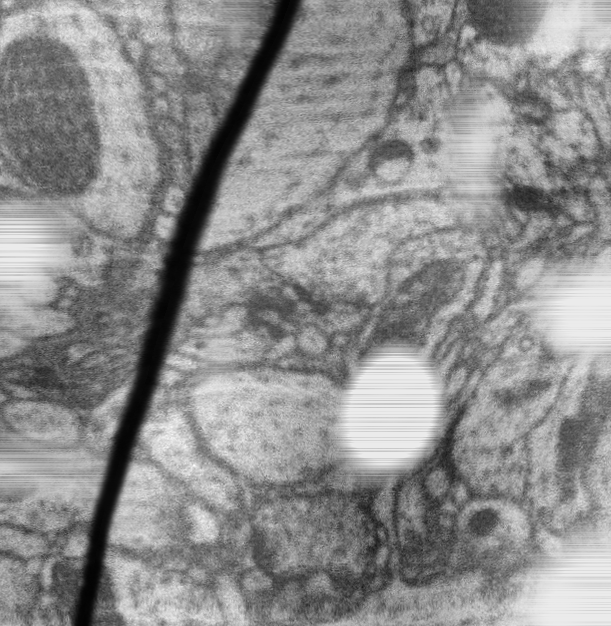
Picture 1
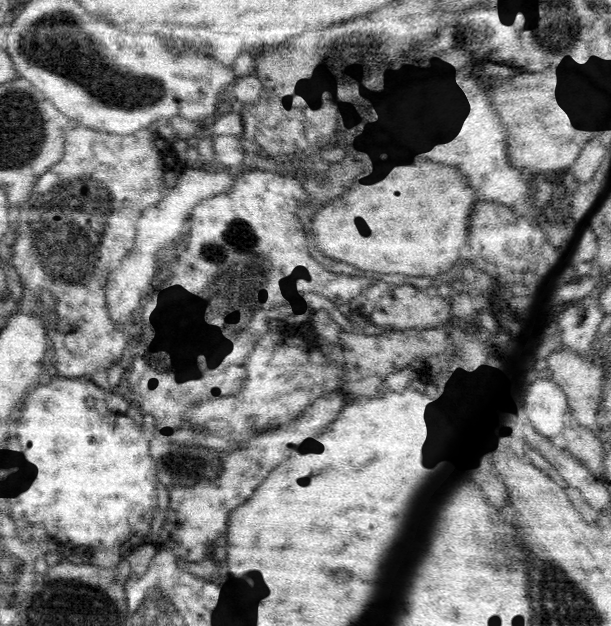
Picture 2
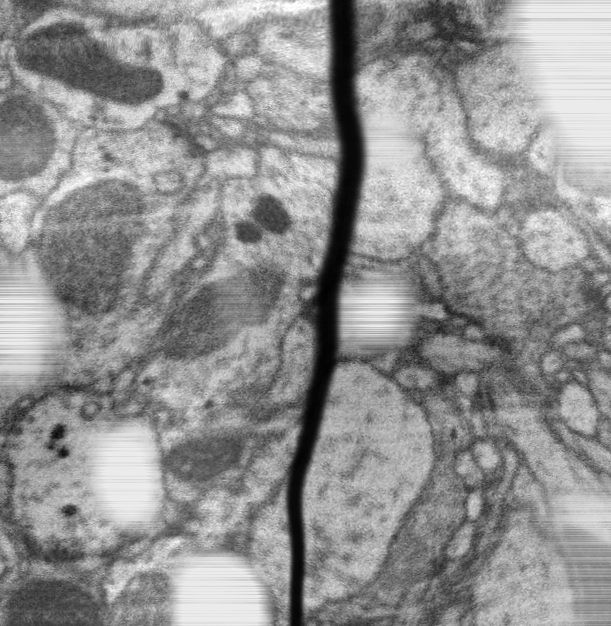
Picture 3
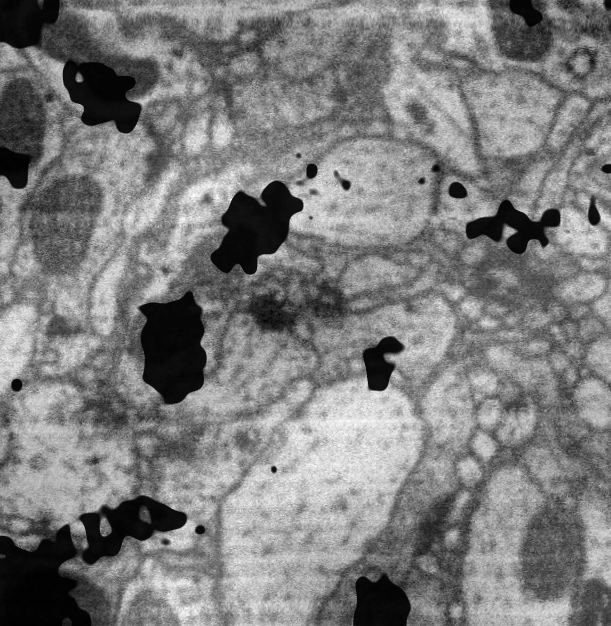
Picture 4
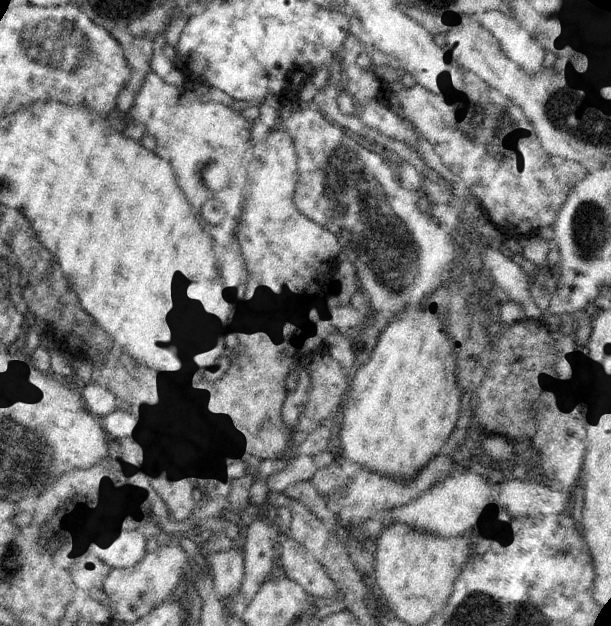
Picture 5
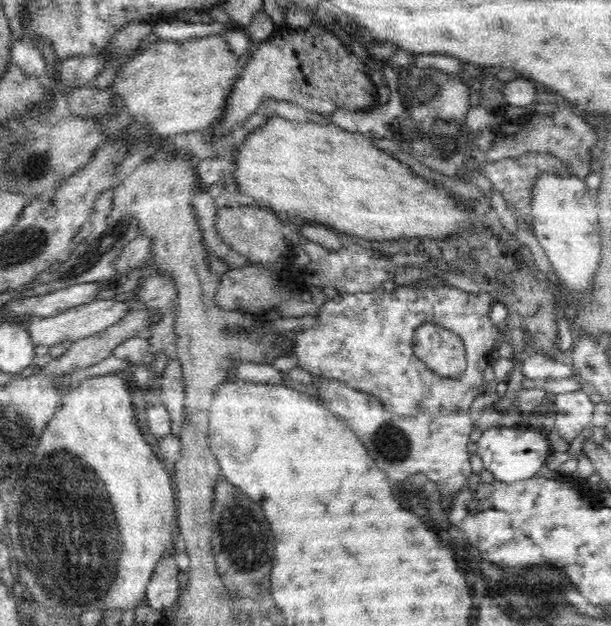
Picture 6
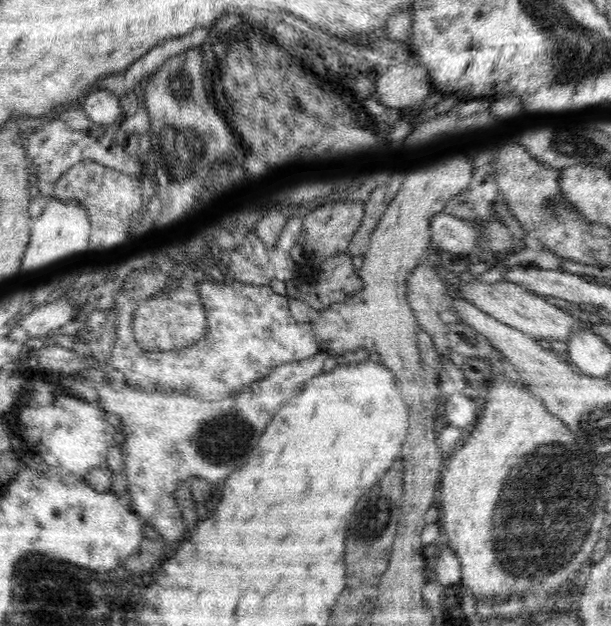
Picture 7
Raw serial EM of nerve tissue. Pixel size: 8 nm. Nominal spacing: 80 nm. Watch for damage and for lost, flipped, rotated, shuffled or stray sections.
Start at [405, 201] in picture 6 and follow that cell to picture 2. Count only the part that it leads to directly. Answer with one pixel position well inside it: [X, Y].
[409, 219]

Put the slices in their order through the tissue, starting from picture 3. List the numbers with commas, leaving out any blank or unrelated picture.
3, 2, 4, 5, 1, 7, 6

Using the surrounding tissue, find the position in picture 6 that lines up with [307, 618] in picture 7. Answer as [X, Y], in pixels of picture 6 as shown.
[306, 614]

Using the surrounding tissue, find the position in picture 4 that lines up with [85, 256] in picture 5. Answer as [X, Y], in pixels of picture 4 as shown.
[337, 538]

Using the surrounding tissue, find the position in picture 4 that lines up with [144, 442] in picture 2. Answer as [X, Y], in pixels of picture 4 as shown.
[131, 435]

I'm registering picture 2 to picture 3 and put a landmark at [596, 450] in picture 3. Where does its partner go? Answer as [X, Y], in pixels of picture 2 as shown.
[559, 460]

